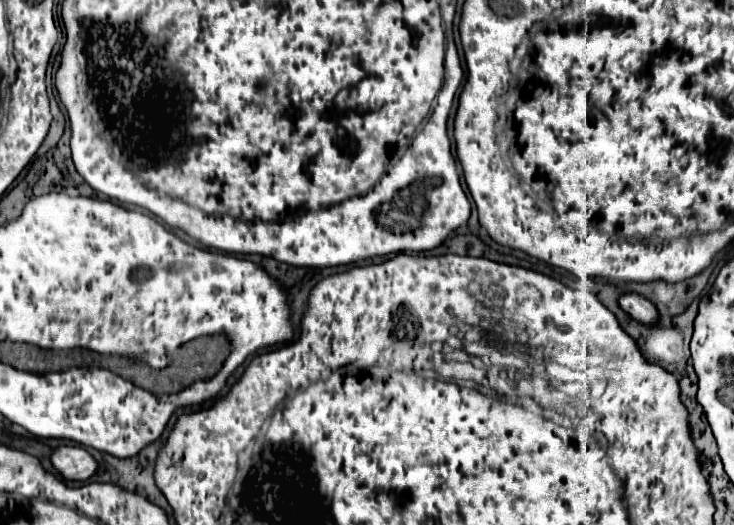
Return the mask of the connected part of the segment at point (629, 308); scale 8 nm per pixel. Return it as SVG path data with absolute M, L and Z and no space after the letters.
M626 293L620 297L620 307L638 323L644 325L654 325L658 323L658 309L644 297L636 293Z

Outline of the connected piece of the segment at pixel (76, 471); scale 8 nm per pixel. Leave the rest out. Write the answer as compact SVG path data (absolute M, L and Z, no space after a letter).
M62 445L52 455L52 465L66 477L74 481L86 481L98 471L96 459L76 445Z

